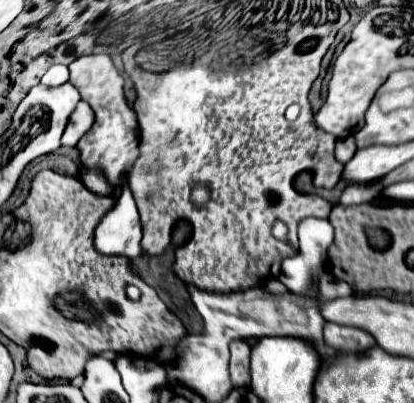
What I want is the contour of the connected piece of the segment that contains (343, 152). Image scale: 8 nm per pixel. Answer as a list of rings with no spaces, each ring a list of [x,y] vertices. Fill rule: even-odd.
[[[350,136],[350,138],[344,138],[344,140],[338,140],[336,142],[336,150],[334,150],[334,154],[336,154],[336,160],[338,162],[342,162],[342,164],[346,164],[354,154],[356,154],[356,142],[354,142],[354,136]]]

